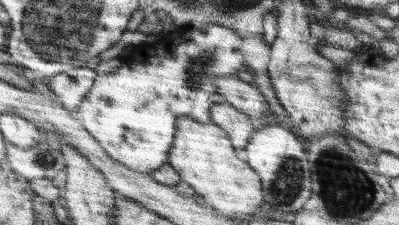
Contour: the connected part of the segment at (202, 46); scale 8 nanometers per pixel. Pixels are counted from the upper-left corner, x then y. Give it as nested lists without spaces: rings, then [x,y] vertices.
[[[207,24],[197,29],[190,29],[186,37],[175,45],[175,53],[160,55],[159,61],[142,58],[131,63],[125,63],[109,75],[97,75],[93,89],[81,102],[81,121],[87,132],[98,141],[101,148],[112,159],[119,161],[129,169],[150,174],[161,166],[168,164],[170,151],[174,145],[175,125],[177,117],[197,119],[201,124],[212,121],[211,95],[217,93],[217,77],[236,77],[239,71],[247,72],[247,60],[240,47],[243,45],[241,37],[233,28],[219,24]]]

